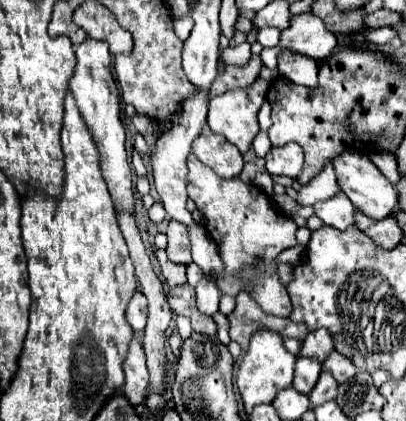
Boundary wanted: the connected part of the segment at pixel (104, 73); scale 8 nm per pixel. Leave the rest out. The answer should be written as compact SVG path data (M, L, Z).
M86 39L84 43L78 45L76 49L76 69L70 79L70 91L76 99L76 105L80 109L80 115L84 117L98 149L100 149L100 165L104 169L104 179L108 183L110 195L114 199L114 205L118 209L134 213L134 193L130 185L130 167L128 167L128 157L124 149L124 127L120 123L120 94L117 83L112 77L110 63L112 55L108 49L106 41L92 41Z

